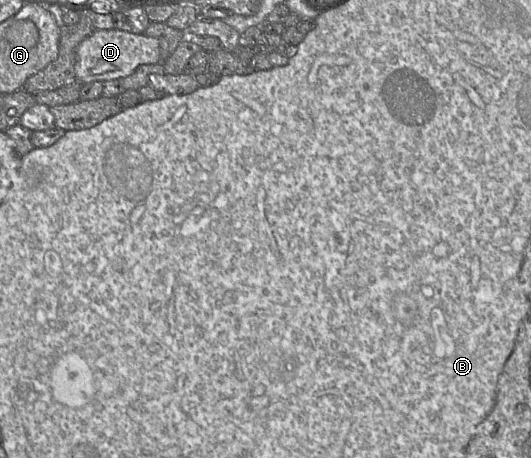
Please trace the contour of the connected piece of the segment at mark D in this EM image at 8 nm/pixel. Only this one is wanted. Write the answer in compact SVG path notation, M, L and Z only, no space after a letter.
M119 29L94 30L76 49L75 78L81 83L121 79L133 73L138 66L161 62L156 38Z

